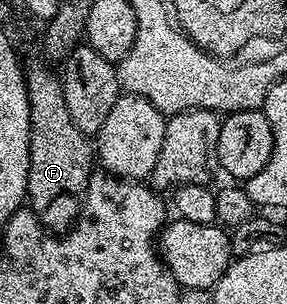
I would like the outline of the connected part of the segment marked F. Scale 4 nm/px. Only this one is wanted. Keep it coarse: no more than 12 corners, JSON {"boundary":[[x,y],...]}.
{"boundary":[[25,70],[26,201],[48,231],[78,219],[97,154],[62,77]]}

